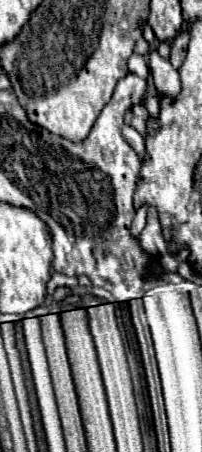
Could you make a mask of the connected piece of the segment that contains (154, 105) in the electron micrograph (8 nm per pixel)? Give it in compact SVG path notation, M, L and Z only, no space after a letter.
M150 84L148 88L148 94L146 94L146 110L150 114L150 118L158 118L158 112L160 112L160 98L158 98L158 92L154 90L154 86Z

